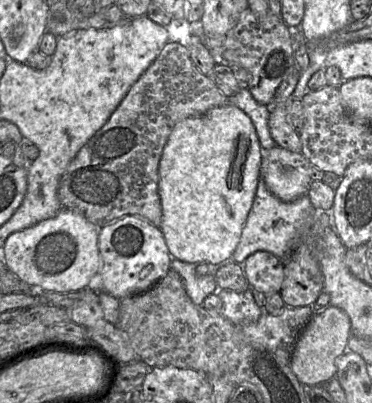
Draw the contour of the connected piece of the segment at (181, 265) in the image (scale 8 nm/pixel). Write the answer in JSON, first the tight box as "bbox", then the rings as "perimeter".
{"bbox":[170,259,218,305],"perimeter":[[[173,259],[170,263],[170,269],[181,276],[186,292],[192,302],[196,305],[202,305],[208,295],[217,293],[218,288],[214,275],[197,276],[196,266],[196,264],[182,262],[177,259]]]}

